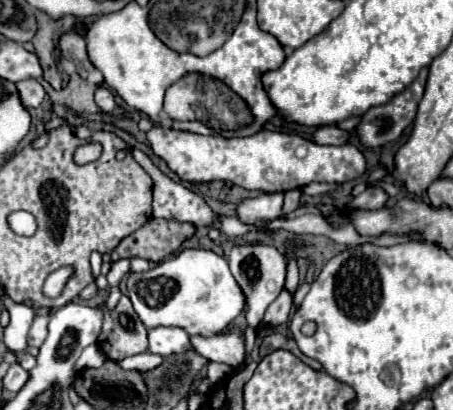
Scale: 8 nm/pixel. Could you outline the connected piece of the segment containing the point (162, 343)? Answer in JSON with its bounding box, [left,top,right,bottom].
[149,327,193,357]

